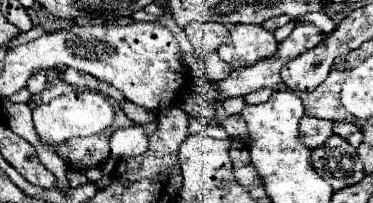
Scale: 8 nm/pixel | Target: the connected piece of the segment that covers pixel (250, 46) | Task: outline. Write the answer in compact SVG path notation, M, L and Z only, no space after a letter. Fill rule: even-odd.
M235 24L229 26L231 44L219 48L219 58L237 66L253 66L259 60L271 58L277 52L277 40L273 32L265 30L263 26L249 26L249 24Z

